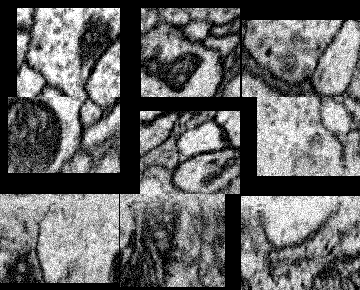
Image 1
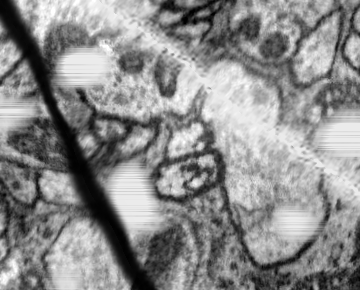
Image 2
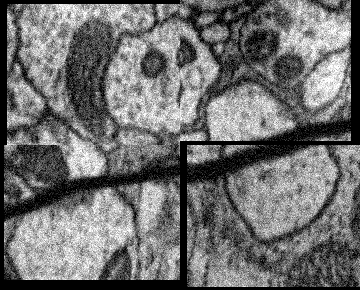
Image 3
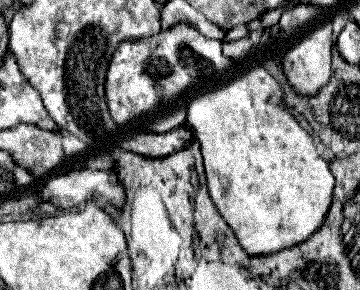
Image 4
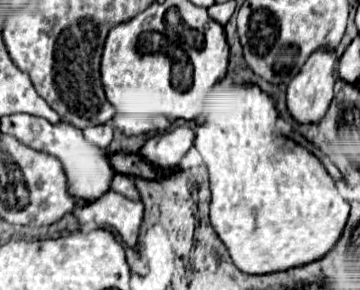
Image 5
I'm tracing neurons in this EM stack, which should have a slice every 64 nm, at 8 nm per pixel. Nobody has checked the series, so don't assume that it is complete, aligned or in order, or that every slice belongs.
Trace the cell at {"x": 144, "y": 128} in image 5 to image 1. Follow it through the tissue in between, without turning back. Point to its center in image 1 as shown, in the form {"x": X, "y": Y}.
{"x": 107, "y": 99}

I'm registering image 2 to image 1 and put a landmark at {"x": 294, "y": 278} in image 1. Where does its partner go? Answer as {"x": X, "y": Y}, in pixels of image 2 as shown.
{"x": 277, "y": 287}

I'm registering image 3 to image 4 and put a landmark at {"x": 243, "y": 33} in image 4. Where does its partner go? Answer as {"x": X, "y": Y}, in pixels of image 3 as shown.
{"x": 224, "y": 15}

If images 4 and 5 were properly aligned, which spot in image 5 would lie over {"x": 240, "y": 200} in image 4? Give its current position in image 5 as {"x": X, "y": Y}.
{"x": 245, "y": 222}

